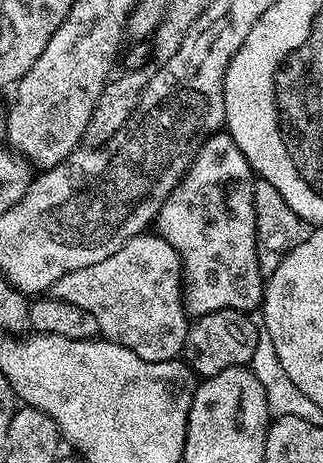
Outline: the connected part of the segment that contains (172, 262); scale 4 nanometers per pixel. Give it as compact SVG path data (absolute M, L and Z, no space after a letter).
M157 232L140 233L128 239L120 251L112 251L108 259L100 259L100 263L92 263L92 267L80 267L76 271L68 271L68 275L60 275L48 293L58 301L72 303L88 311L88 315L96 319L98 332L105 340L136 351L140 359L173 361L185 350L190 321L182 302L182 260L172 243L159 237Z

